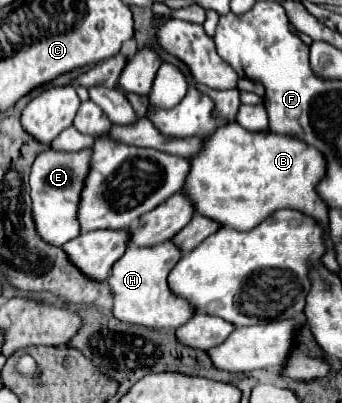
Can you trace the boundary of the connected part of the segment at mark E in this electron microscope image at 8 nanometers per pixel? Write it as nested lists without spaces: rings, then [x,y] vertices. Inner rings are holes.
[[[48,148],[46,152],[42,152],[36,162],[32,164],[32,172],[30,172],[30,198],[32,198],[32,220],[36,224],[36,232],[38,236],[52,246],[64,246],[68,240],[72,240],[74,236],[80,234],[80,226],[76,224],[76,204],[80,198],[80,188],[84,186],[84,176],[88,172],[88,156],[92,154],[92,150],[88,152],[76,152],[76,154],[66,154],[66,152],[52,152],[52,148]]]

